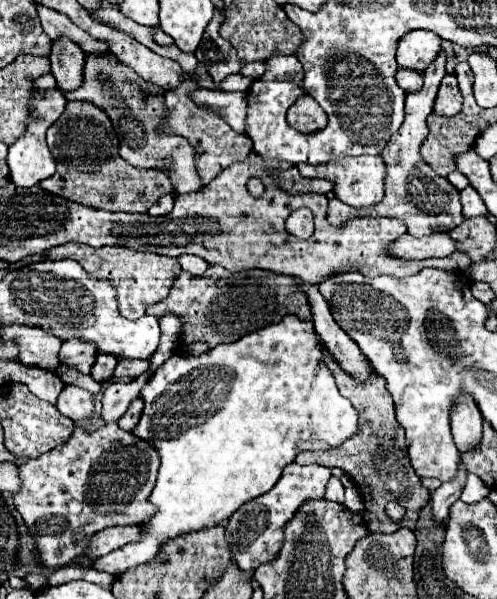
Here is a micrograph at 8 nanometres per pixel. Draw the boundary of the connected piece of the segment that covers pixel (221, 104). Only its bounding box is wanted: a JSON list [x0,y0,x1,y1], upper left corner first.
[193,89,247,135]

